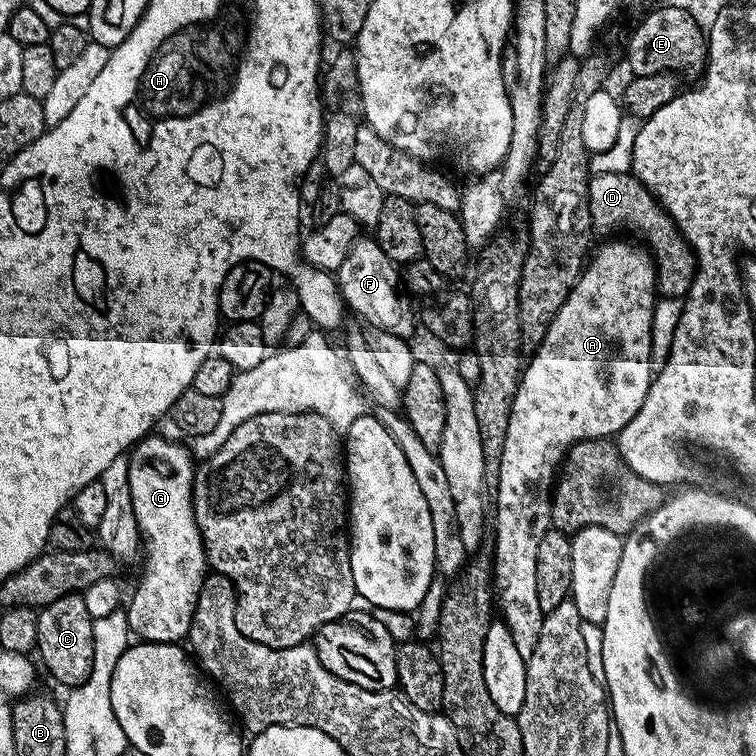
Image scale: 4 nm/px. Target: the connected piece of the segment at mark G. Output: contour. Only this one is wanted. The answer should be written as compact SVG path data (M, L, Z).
M149 434L131 449L128 456L128 481L130 482L130 498L134 506L134 518L136 519L136 529L140 532L142 541L142 556L144 552L144 573L140 576L140 581L136 584L136 589L132 592L132 597L126 600L126 615L128 617L129 633L137 641L150 644L180 644L188 635L191 628L191 618L195 612L195 604L198 602L199 590L202 589L203 580L209 571L208 557L204 555L204 543L200 537L200 531L196 525L196 519L192 513L192 478L194 475L194 459L187 447L183 443L175 444L172 440L163 440L157 434Z

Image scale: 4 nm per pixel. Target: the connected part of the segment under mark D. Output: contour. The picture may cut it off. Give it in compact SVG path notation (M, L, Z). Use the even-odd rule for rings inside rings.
M631 171L624 173L596 174L588 181L588 209L592 215L593 229L629 228L637 232L656 265L656 286L661 297L683 301L696 277L696 256L676 229L676 223L655 200L650 190Z

